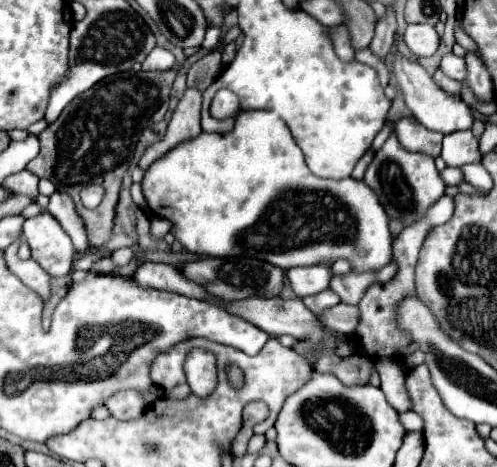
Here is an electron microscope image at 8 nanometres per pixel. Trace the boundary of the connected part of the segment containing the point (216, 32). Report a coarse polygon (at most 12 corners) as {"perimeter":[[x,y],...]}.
{"perimeter":[[210,27],[202,47],[208,51],[220,45],[220,27]]}

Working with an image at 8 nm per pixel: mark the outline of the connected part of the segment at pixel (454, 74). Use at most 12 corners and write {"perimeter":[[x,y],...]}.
{"perimeter":[[454,53],[442,57],[440,69],[456,81],[466,79],[466,61]]}

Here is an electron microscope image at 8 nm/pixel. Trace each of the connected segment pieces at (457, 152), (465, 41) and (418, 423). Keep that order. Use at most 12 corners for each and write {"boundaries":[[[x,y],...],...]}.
{"boundaries":[[[472,131],[444,137],[442,159],[448,167],[480,163]],[[460,19],[454,25],[454,37],[466,51],[476,51],[476,43],[462,29]],[[414,411],[402,413],[406,431],[422,431],[422,417]]]}

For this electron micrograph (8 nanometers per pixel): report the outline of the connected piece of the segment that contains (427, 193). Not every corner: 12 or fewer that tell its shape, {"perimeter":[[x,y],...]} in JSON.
{"perimeter":[[392,133],[364,183],[388,217],[412,225],[444,195],[434,159]]}

